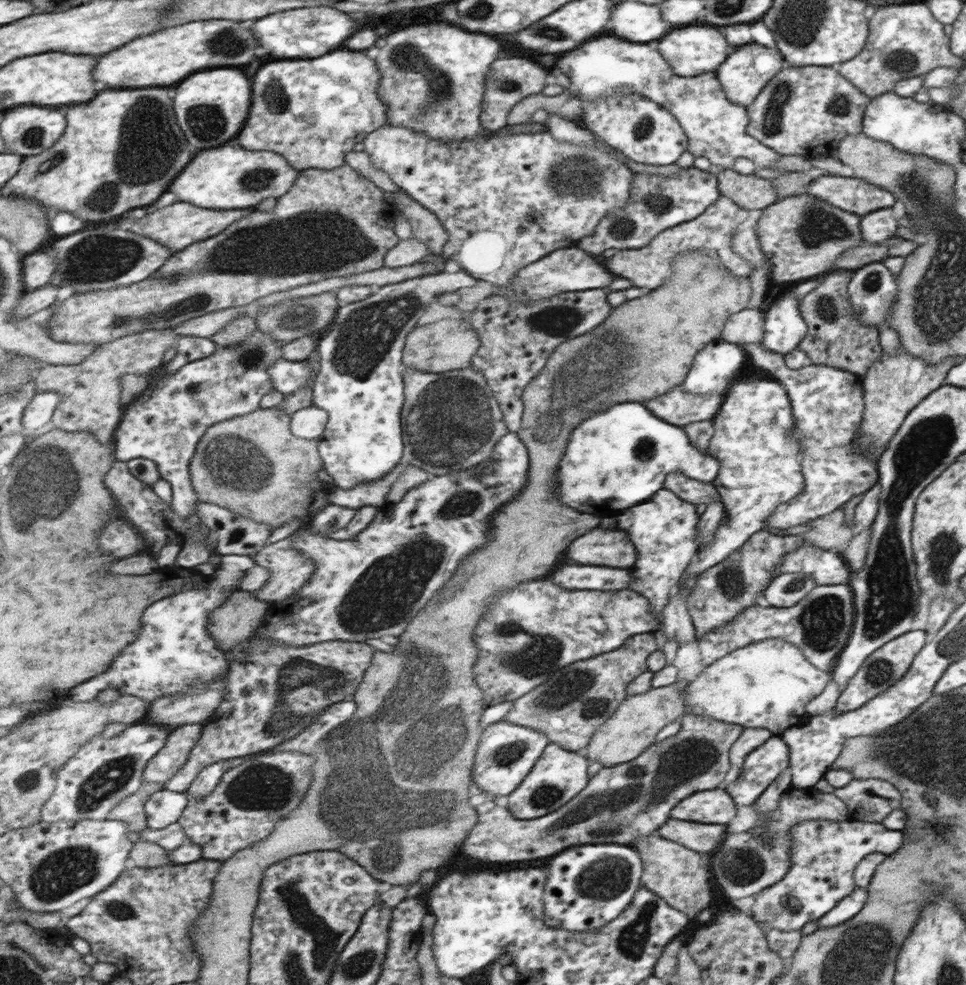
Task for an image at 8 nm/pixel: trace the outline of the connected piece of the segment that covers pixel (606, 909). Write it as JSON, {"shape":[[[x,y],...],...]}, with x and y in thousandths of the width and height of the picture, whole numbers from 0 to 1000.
{"shape":[[[607,857],[590,860],[565,875],[566,897],[562,902],[564,936],[572,942],[605,946],[636,934],[655,916],[661,904],[667,877],[651,858]]]}

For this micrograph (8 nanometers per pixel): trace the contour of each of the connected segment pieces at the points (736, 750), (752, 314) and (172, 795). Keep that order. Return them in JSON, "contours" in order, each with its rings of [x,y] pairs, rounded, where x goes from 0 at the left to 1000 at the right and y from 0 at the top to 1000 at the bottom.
{"contours":[[[[770,739],[764,753],[757,758],[757,780],[753,784],[752,793],[757,794],[768,787],[770,774],[778,762],[790,757],[800,747],[799,742],[792,739]]],[[[772,313],[755,327],[748,345],[760,349],[787,348],[791,343],[791,326],[792,318],[787,313]]],[[[171,800],[152,814],[153,839],[169,842],[189,830],[197,814],[196,807]]]]}

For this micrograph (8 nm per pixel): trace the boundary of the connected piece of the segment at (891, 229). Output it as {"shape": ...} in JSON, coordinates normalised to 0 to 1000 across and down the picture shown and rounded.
{"shape":[[[930,210],[914,211],[910,214],[894,218],[891,223],[893,244],[901,248],[911,248],[925,241],[928,231],[932,229],[928,225],[929,217],[932,214]]]}

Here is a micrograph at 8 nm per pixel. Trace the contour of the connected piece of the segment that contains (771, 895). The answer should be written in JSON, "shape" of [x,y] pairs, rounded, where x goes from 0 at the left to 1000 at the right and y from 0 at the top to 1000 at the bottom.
{"shape":[[[881,831],[870,835],[837,832],[828,836],[820,843],[819,853],[824,853],[824,881],[820,881],[820,885],[815,885],[816,893],[806,893],[805,896],[787,905],[782,910],[776,927],[785,937],[793,936],[797,942],[812,946],[827,946],[832,938],[847,934],[861,925],[870,914],[876,913],[885,904],[887,899],[885,884],[894,871],[905,866],[925,867],[937,855],[940,855],[940,849],[936,844],[919,842],[913,836],[889,835]]]}

